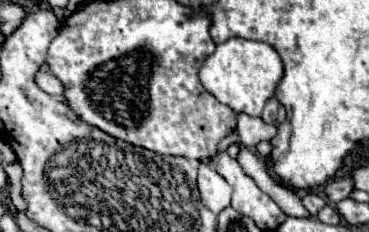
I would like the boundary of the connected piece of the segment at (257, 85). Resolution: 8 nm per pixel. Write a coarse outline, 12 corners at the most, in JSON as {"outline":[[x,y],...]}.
{"outline":[[268,43],[216,45],[198,75],[236,113],[258,117],[282,77]]}

